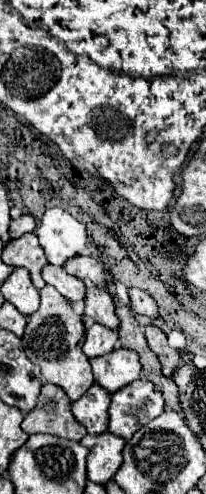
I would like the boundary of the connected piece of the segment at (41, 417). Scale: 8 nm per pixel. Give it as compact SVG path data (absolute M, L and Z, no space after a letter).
M44 384L36 410L28 412L22 422L26 434L52 434L68 440L82 440L86 430L72 418L70 400L58 386Z

